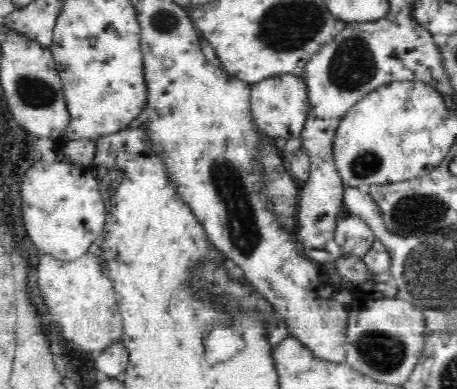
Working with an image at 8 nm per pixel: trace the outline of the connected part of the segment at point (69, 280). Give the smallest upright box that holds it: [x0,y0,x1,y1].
[36,252,124,355]

